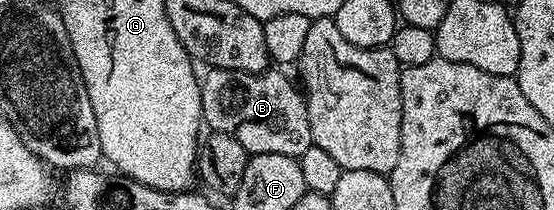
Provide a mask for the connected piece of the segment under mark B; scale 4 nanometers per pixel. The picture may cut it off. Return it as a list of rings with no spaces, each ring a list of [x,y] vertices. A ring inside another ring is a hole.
[[[221,67],[205,70],[200,79],[200,100],[207,130],[234,137],[249,155],[282,153],[291,159],[299,159],[308,147],[313,146],[308,101],[301,88],[292,87],[291,81],[280,71],[283,70],[269,69],[260,75],[251,75]]]

